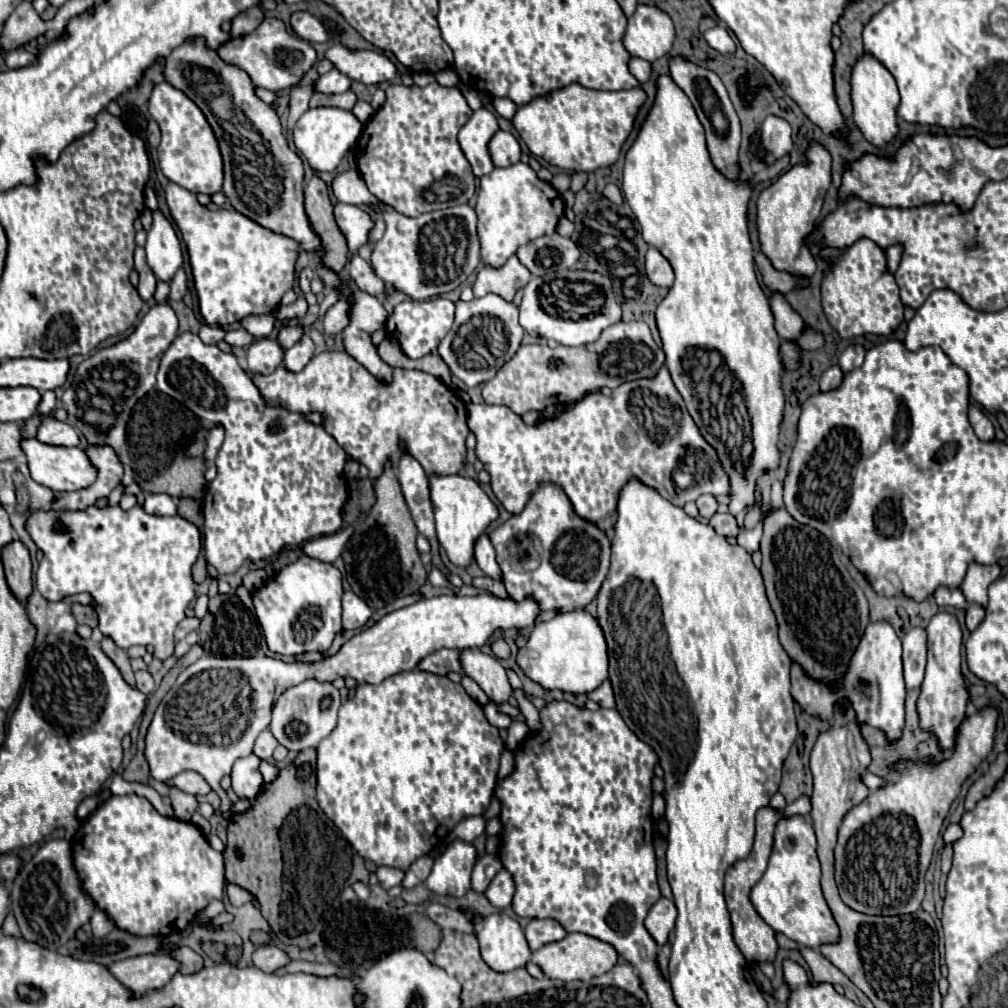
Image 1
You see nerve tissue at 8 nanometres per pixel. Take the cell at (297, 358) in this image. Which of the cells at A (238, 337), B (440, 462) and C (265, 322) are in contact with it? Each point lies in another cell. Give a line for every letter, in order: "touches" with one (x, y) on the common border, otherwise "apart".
A: apart
B: touches (297, 371)
C: apart

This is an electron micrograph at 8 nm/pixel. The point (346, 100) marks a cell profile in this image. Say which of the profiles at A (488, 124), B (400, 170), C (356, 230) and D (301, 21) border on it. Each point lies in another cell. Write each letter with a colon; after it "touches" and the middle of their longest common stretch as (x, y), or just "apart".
A: apart
B: apart
C: apart
D: apart

